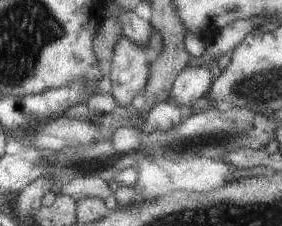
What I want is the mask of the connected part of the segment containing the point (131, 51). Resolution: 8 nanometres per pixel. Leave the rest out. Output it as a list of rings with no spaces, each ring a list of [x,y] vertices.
[[[119,40],[111,54],[109,96],[115,102],[115,108],[131,106],[133,98],[145,88],[149,78],[149,64],[141,48],[133,48],[131,42]]]

